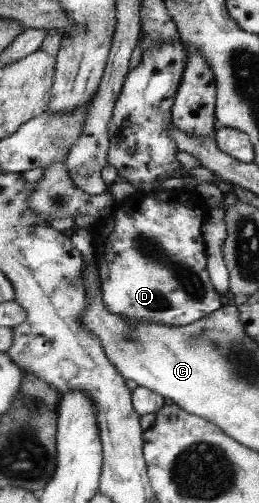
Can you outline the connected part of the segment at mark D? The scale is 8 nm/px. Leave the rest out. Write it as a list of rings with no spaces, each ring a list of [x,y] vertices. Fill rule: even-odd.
[[[160,189],[159,195],[145,195],[138,191],[134,196],[129,196],[121,202],[115,201],[113,206],[113,214],[109,219],[95,221],[93,227],[94,245],[95,245],[95,262],[99,270],[100,290],[102,294],[102,302],[107,310],[111,310],[113,314],[123,314],[125,318],[131,318],[135,322],[153,322],[153,324],[167,324],[167,326],[185,326],[191,322],[201,320],[207,314],[219,310],[223,307],[221,304],[222,294],[214,290],[207,270],[207,252],[205,248],[205,241],[202,236],[202,227],[204,220],[204,207],[196,198],[195,194],[190,190],[164,190]]]

